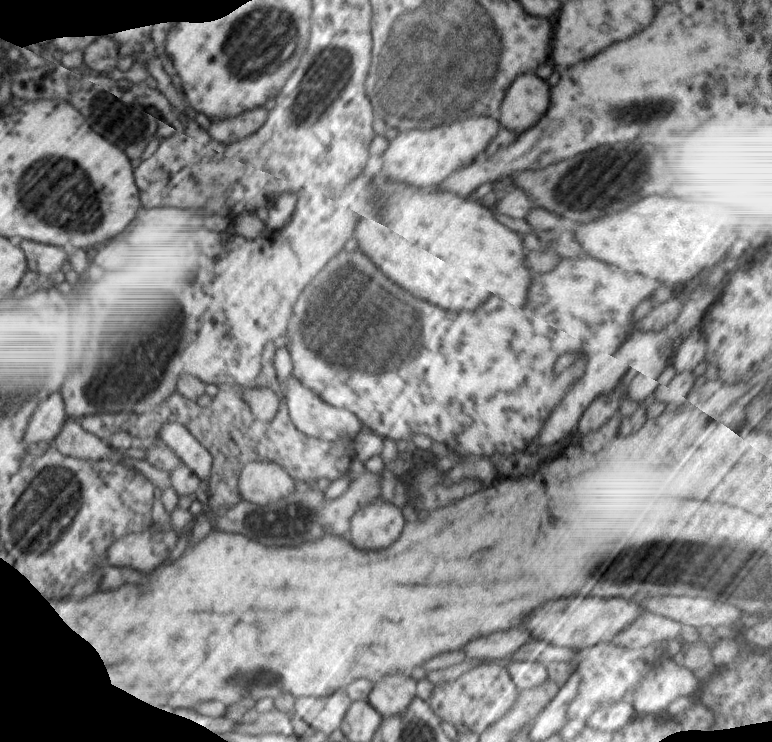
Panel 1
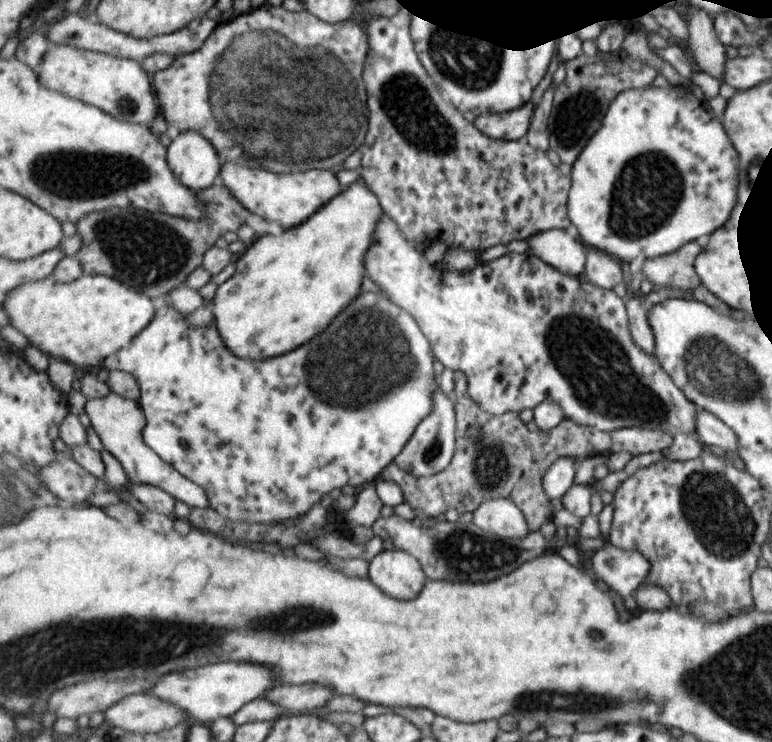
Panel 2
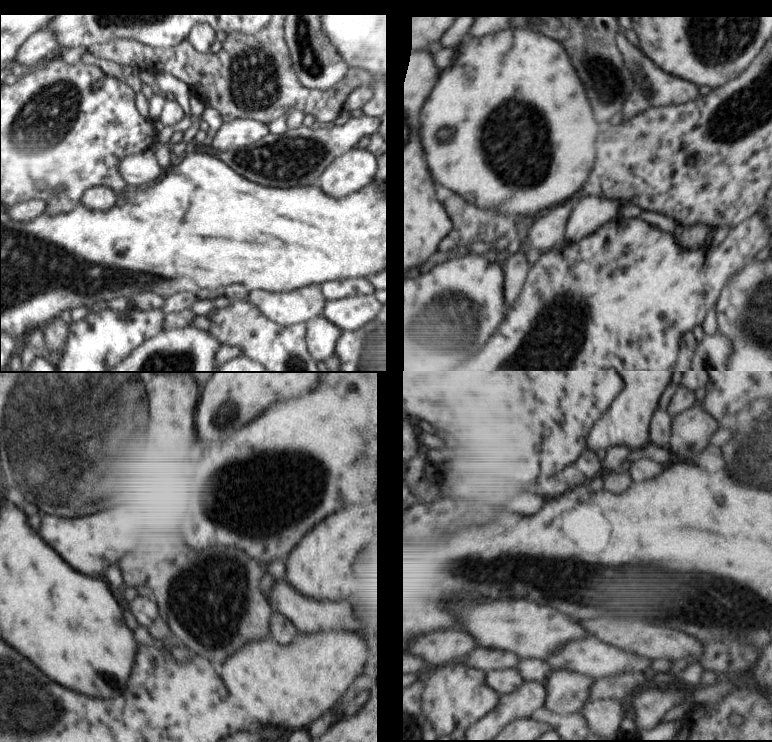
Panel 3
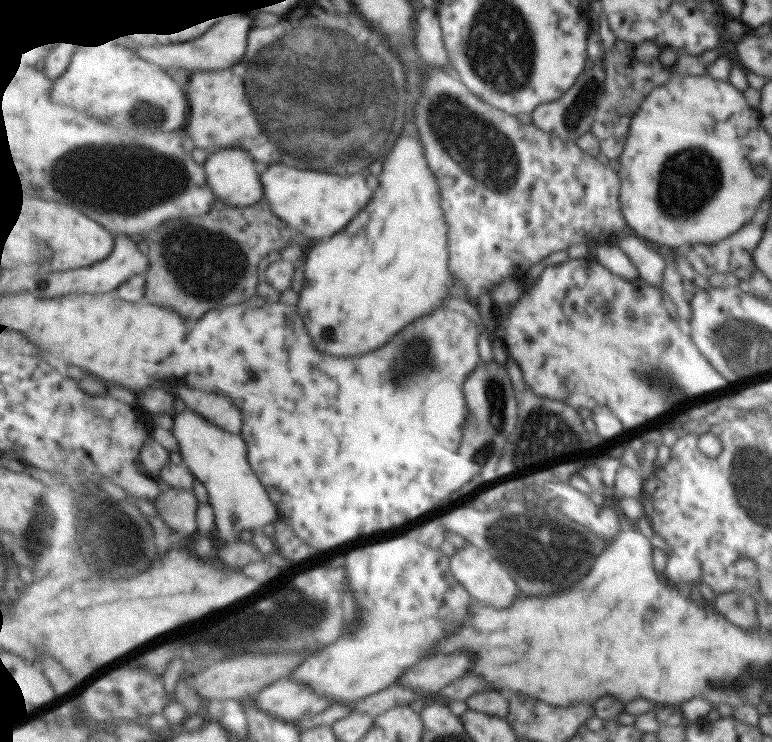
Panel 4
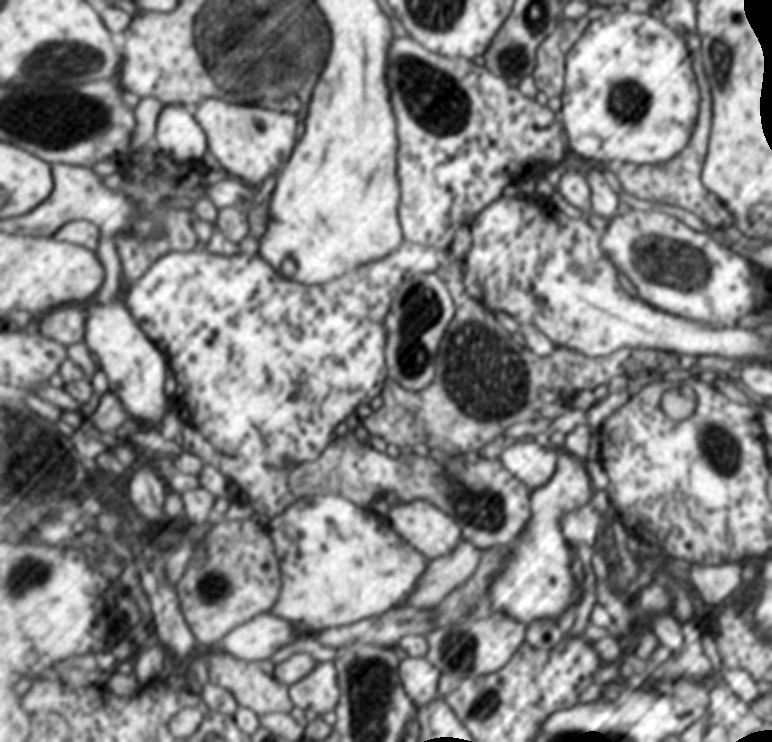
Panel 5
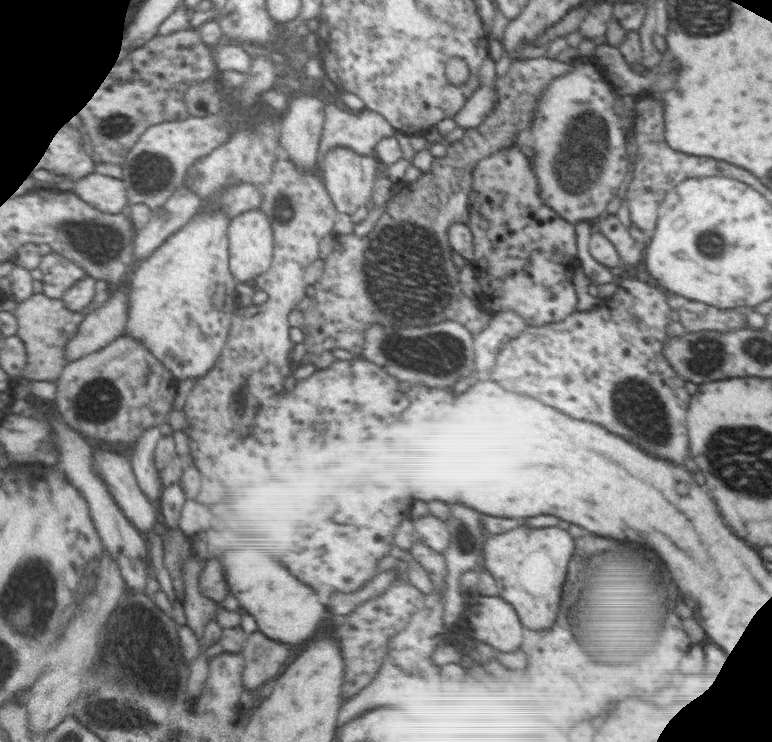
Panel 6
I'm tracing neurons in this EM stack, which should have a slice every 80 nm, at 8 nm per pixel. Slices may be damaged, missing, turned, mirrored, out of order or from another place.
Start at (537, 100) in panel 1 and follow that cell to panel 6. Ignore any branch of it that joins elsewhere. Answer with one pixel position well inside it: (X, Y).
(496, 623)

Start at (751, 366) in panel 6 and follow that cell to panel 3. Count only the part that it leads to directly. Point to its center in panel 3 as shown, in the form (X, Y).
(659, 89)

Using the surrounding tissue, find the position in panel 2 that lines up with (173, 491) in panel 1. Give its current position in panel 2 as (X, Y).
(590, 508)

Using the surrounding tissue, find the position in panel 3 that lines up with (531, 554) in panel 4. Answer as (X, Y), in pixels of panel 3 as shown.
(298, 165)

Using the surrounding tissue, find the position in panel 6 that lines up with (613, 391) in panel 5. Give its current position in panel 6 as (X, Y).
(443, 136)

